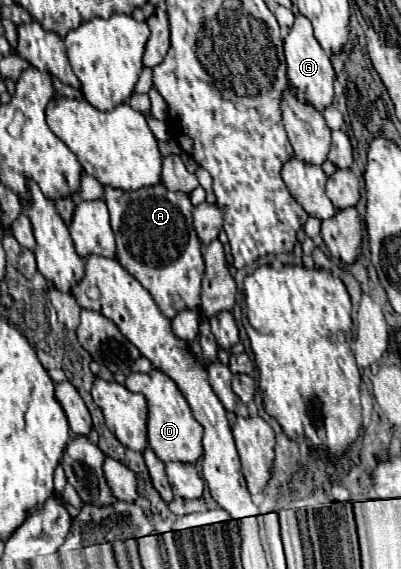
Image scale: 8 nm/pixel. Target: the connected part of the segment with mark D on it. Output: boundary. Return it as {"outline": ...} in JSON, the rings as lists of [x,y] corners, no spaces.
{"outline":[[[152,369],[150,373],[132,373],[126,377],[126,389],[142,393],[148,401],[148,445],[164,461],[196,463],[202,455],[202,425],[194,419],[192,409],[176,383],[162,371]]]}

